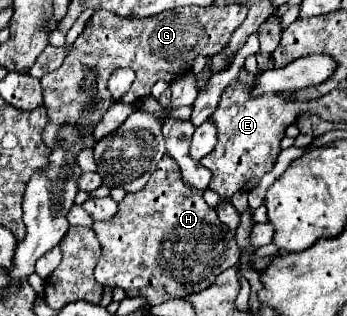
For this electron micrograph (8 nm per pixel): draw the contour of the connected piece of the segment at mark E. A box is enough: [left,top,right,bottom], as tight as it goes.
[200,69,308,199]

